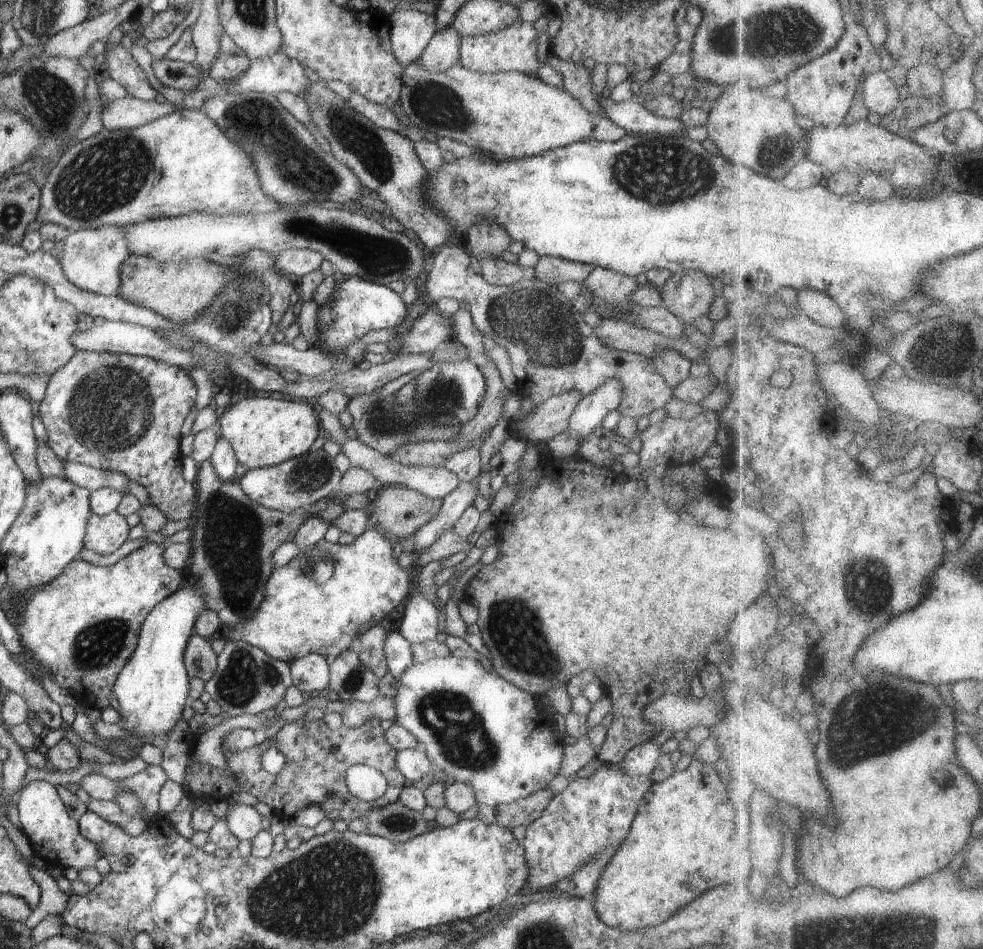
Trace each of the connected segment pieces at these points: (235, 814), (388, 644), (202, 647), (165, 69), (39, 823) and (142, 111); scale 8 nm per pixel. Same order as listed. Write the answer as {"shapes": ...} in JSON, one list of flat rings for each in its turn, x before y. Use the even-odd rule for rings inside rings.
{"shapes":[[[236,804,229,807,225,821,230,832,239,841,252,841,263,830,263,817,255,807]],[[388,632,389,634,385,641,387,670,394,676,394,679,398,680,416,662,414,661,411,644,408,643,408,640,405,640,399,632]],[[195,633,190,638,184,656,184,665,190,679,197,677,206,682,216,671,218,655,211,643]],[[162,57,152,61,152,70,156,78,167,86,176,90,195,90,202,82,200,68,194,68,194,64,182,61,168,60]],[[37,776,27,779,21,788,20,800,16,806,19,828,28,838,35,856,49,865,82,871,94,867,101,859,101,844,99,847,80,833,79,822,72,820,50,779]],[[128,96,106,104,102,111,102,124,103,128,111,130,133,129,180,110,182,107,168,100,142,101]]]}

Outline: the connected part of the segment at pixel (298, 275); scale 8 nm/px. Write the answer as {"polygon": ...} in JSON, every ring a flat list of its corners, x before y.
{"polygon":[[310,249,283,250,276,254,276,266,280,268,280,272,296,281,318,270,323,261,319,252]]}

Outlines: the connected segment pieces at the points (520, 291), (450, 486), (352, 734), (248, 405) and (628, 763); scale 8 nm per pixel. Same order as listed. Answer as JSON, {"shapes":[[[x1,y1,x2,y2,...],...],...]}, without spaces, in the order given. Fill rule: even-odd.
{"shapes":[[[448,242,434,256,434,262,428,272,428,280,426,280,424,288,426,288,426,296,430,300,452,298,457,300,460,305,466,305,476,330,506,348,520,390,531,395,538,403,566,392,576,392,582,397,586,397,613,379,620,384,623,391,620,407,623,417,640,419,641,416,651,416,656,409,666,407,668,401,673,397,672,390,667,386,664,378,651,366,650,357,614,350,614,348,600,344,598,336,594,336,594,330,588,325,588,316,592,316,592,310,582,306,581,299,569,299,568,296,561,294,556,286,543,284,537,279,530,282,518,282,512,286,488,284,488,281,484,280,479,272,476,258,461,242]],[[348,438,340,446,341,452,350,460,351,466,369,473,384,488,386,486,398,485,416,490,426,497,443,500,459,486,459,479,451,471,446,470,446,468,410,467,402,465,392,460,390,455,381,454,373,450,371,447,363,444,359,439,350,440]],[[300,719,290,723,285,721,273,738,266,739,264,743,255,745,250,750,240,752,228,749,222,743,222,751,227,761,236,764,236,772,240,772,240,776,232,776,234,766,230,764,231,772,224,773,204,762,191,762,191,752,189,752,186,768,188,774,184,778,184,788,191,793,193,799,205,798,208,802,227,801,232,794,246,792,256,797,259,802,267,804,284,818,291,818,302,808,316,806,327,813,328,819,332,821,344,819,349,823,360,819,372,806,382,807,399,800,405,779,395,766,397,752,387,744,383,738,384,734,379,720,367,721,355,728,342,725,336,730,332,730,323,720,308,722],[271,747,280,750,287,761,285,768,276,776,262,770,262,754],[355,765,370,766,382,772,387,779,386,793,377,802,368,803,350,794,346,776,347,771]],[[244,398,229,406,220,418,219,427,221,438,230,444,238,463,249,469,272,467,303,456,322,434,319,417,314,414,311,403,272,398]],[[647,741,632,748,621,762,620,766,629,776,646,776,653,774,658,766,658,758,661,751,655,742]]]}

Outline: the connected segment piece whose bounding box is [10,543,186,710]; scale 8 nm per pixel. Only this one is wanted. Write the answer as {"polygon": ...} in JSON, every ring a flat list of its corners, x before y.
{"polygon":[[147,543,142,546,139,550,124,556,121,560,118,560,116,564,112,566,94,566,88,562,84,562,82,559,74,560,69,566,66,566,64,572,61,573,60,577,57,577,50,584,46,584,43,588,25,593,23,600,18,608,18,616,16,621,10,621,15,624,15,627,20,634,23,646,25,647,25,654,23,656,15,656,15,663,21,665,29,675,34,677,39,682,39,673,44,669,48,669,54,676,56,683,60,687,73,688,74,690,86,690,90,692,94,698,88,698,92,700,90,704,98,706,98,709,104,710,109,707,110,698,113,697,113,686,117,680,118,674,125,668,131,655,136,650,138,634,140,633,141,625,144,623,146,616,159,604,162,600,165,600,168,596,171,596,178,588,184,583,186,571,180,571,168,567,168,564,164,561,165,548,162,544]]}

